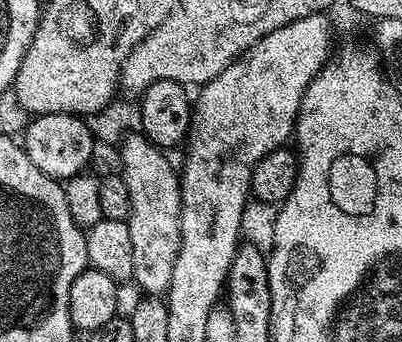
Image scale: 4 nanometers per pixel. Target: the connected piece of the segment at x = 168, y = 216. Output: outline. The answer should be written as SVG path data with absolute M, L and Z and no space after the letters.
M131 133L122 140L122 180L128 185L130 218L128 233L132 233L133 282L143 287L150 297L165 296L172 281L176 253L180 253L180 197L182 184L179 172L166 160L167 152L151 143L141 133Z

